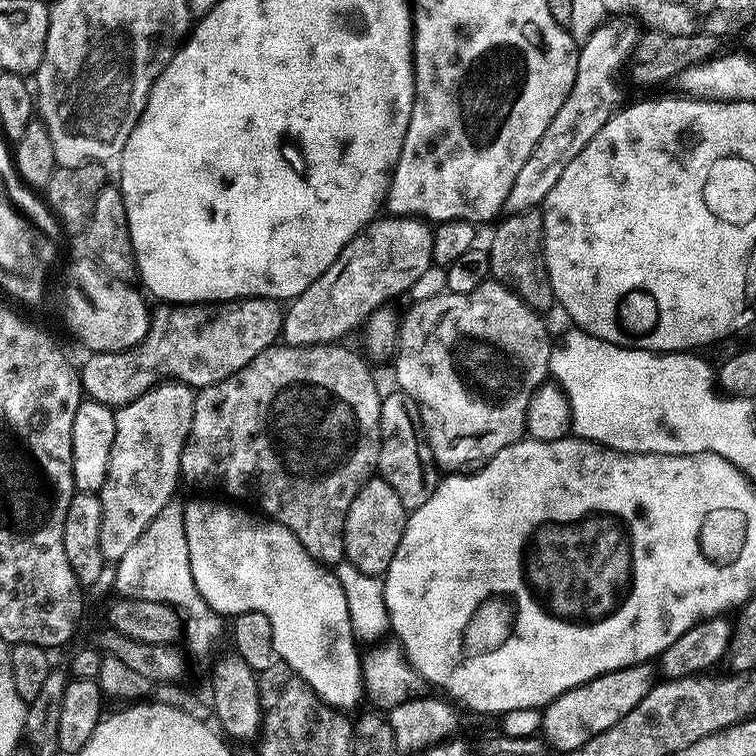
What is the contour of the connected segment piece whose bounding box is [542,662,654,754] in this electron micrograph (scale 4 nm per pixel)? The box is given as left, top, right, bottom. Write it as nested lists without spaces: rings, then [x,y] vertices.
[[[651,663],[631,664],[628,668],[607,672],[590,682],[566,690],[543,709],[542,735],[545,741],[551,747],[553,744],[560,754],[566,754],[592,736],[597,736],[602,730],[614,726],[614,722],[630,714],[630,710],[634,710],[634,706],[638,706],[638,702],[646,698],[646,694],[654,686],[652,672],[654,676]]]

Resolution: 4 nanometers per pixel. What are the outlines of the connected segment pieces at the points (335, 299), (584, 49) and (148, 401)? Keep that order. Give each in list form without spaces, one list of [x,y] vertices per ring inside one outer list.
[[[388,214],[385,215],[385,217],[385,220],[380,220],[381,218],[373,219],[372,223],[368,224],[360,235],[354,237],[354,239],[344,247],[342,254],[338,254],[336,261],[333,262],[332,265],[328,267],[327,270],[323,272],[305,292],[303,292],[303,294],[301,294],[301,296],[296,297],[295,300],[287,305],[284,314],[284,324],[280,327],[280,335],[283,343],[289,344],[290,346],[310,346],[311,344],[330,344],[343,341],[345,339],[343,336],[346,335],[347,332],[354,331],[355,328],[379,306],[379,304],[384,304],[391,296],[396,296],[399,292],[406,291],[408,284],[414,283],[415,280],[419,278],[420,272],[424,272],[427,268],[431,269],[433,267],[432,254],[430,251],[432,247],[433,225],[429,223],[429,221],[418,216],[394,216]]]
[[[608,18],[598,25],[588,39],[579,45],[576,53],[576,77],[574,86],[570,86],[570,94],[566,94],[566,102],[558,106],[558,114],[550,118],[550,124],[538,138],[530,158],[518,170],[518,178],[514,178],[514,186],[510,186],[510,194],[506,194],[503,211],[525,212],[531,208],[539,209],[544,200],[554,190],[554,182],[562,178],[562,170],[574,162],[574,158],[602,130],[602,126],[612,117],[613,112],[621,105],[620,88],[616,85],[616,75],[620,67],[629,63],[638,39],[637,25],[628,18]]]
[[[161,382],[153,388],[147,388],[141,396],[129,404],[115,409],[116,429],[114,442],[110,446],[110,462],[104,475],[104,485],[99,490],[102,506],[102,534],[100,545],[105,561],[115,562],[130,550],[130,546],[156,520],[157,514],[170,503],[173,503],[176,483],[181,483],[180,455],[190,430],[190,422],[196,405],[196,392],[189,384],[179,382]]]

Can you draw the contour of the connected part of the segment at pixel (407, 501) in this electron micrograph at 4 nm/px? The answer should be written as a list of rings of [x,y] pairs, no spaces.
[[[399,390],[385,395],[380,402],[380,453],[376,463],[379,479],[385,480],[398,494],[405,509],[422,506],[438,483],[438,465],[418,423],[418,406]]]

